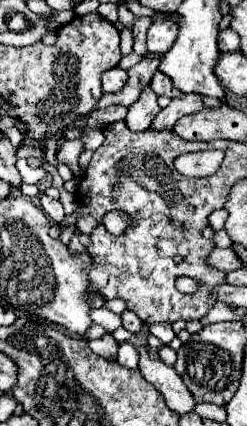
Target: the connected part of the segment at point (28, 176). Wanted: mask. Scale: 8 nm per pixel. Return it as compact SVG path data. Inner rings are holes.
M19 159L16 163L16 167L23 178L23 182L28 184L37 183L48 173L42 166L37 169L31 168L25 159Z

